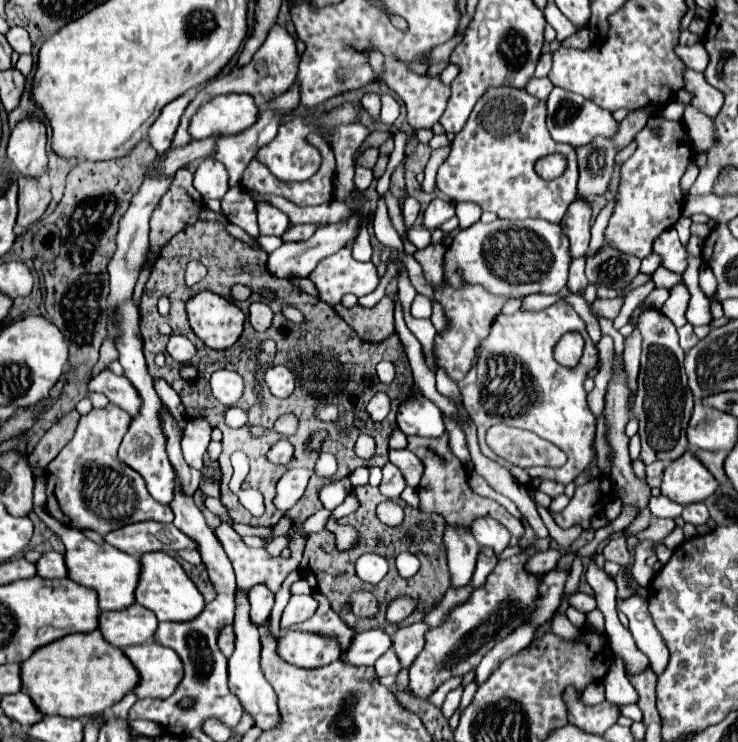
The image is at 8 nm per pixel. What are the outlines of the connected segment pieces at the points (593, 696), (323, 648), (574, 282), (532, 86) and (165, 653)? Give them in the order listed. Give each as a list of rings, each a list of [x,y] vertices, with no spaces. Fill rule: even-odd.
[[[601,682],[597,684],[591,684],[585,688],[585,694],[583,694],[583,704],[599,704],[605,700],[605,688]]]
[[[285,632],[279,638],[277,652],[283,660],[299,668],[327,666],[341,656],[335,640],[307,632]]]
[[[579,257],[573,259],[571,262],[571,268],[569,268],[569,290],[571,292],[582,292],[588,286],[588,280],[585,276],[585,257]]]
[[[531,78],[525,90],[527,90],[531,96],[535,96],[535,98],[539,98],[539,100],[545,102],[547,96],[549,96],[549,92],[553,90],[553,84],[551,84],[549,78]]]
[[[149,642],[123,652],[139,672],[139,682],[133,688],[137,698],[167,698],[183,678],[181,658],[171,648]]]

